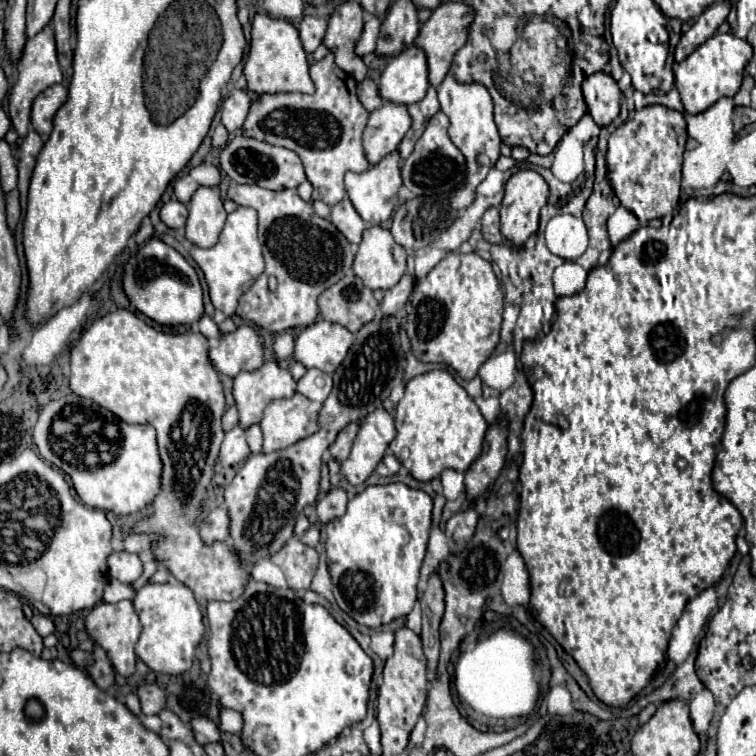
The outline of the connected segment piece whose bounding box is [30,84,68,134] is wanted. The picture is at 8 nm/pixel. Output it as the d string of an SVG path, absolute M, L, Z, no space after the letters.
M54 84L50 88L46 88L44 92L40 92L40 96L36 96L34 104L32 104L32 128L38 134L50 134L52 132L52 118L56 114L56 110L60 108L60 104L66 100L68 90L62 84Z

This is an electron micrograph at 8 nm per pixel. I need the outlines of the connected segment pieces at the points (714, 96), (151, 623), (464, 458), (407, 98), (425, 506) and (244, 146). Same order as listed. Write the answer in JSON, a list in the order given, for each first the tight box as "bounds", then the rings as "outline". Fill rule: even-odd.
[{"bounds":[674,32,752,114],"outline":[[[732,32],[728,34],[714,34],[708,38],[702,46],[698,46],[684,62],[676,66],[674,72],[674,86],[680,92],[684,110],[688,114],[700,114],[706,108],[710,108],[718,98],[722,96],[734,96],[740,90],[742,84],[742,74],[746,64],[752,58],[752,46],[734,36]]]},{"bounds":[134,582,204,674],"outline":[[[178,582],[166,584],[146,584],[134,596],[134,608],[144,626],[140,640],[136,644],[136,656],[154,672],[162,674],[182,674],[190,670],[194,650],[204,634],[202,612],[194,600],[188,586]]]},{"bounds":[390,370,488,482],"outline":[[[432,370],[412,378],[406,384],[404,398],[396,412],[396,438],[390,444],[392,454],[420,482],[430,482],[444,468],[466,472],[482,452],[488,422],[474,400],[446,370]]]},{"bounds":[378,46,428,104],"outline":[[[410,46],[388,60],[380,74],[378,94],[394,104],[414,104],[424,98],[428,88],[426,56],[420,48]]]},{"bounds":[326,484,432,628],"outline":[[[404,484],[368,486],[348,502],[344,516],[326,524],[328,570],[338,606],[358,624],[380,628],[410,614],[418,598],[420,566],[432,524],[432,498]]]},{"bounds":[220,136,306,190],"outline":[[[236,136],[230,140],[222,152],[220,152],[220,166],[222,170],[238,184],[258,184],[268,190],[284,190],[284,188],[296,188],[306,180],[304,166],[296,152],[272,146],[268,142],[260,142],[248,136]]]}]

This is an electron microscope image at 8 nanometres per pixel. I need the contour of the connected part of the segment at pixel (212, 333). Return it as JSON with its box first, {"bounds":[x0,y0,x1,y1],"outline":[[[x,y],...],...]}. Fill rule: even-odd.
{"bounds":[198,314,220,338],"outline":[[[206,314],[198,320],[198,330],[200,330],[206,338],[220,338],[220,332],[218,332],[216,322],[214,322],[210,316],[206,316]]]}

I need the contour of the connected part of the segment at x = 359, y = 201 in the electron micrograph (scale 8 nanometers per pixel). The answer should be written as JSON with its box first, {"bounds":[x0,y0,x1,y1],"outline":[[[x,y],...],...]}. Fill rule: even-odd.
{"bounds":[346,152,402,224],"outline":[[[398,152],[388,154],[382,162],[370,166],[366,172],[360,172],[360,174],[348,172],[346,174],[348,198],[354,204],[356,212],[362,216],[362,220],[368,224],[382,224],[392,216],[392,212],[398,204],[400,184],[402,184],[402,178],[400,178],[400,156],[398,156]]]}

